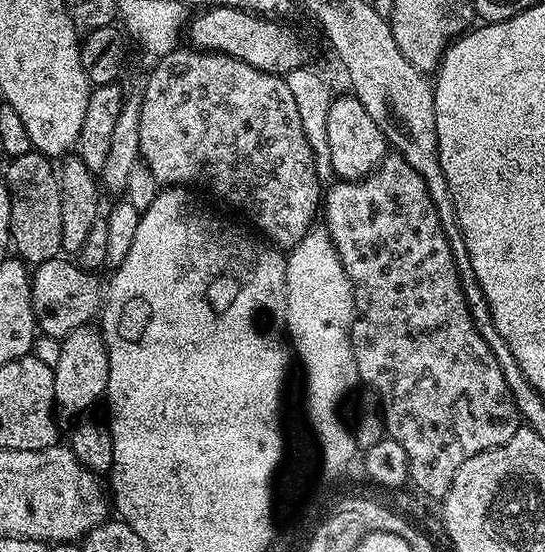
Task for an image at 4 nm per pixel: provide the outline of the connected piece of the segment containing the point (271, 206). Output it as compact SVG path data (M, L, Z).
M177 47L155 63L155 67L146 83L144 93L140 98L140 149L142 150L141 162L156 177L160 185L191 185L199 183L206 191L211 191L218 199L223 199L230 207L235 207L238 211L243 211L260 230L261 234L273 246L279 249L289 249L294 247L304 238L315 226L314 214L320 211L320 191L318 186L320 180L318 170L314 167L314 151L308 145L308 137L304 137L304 125L300 125L300 112L296 109L296 100L292 98L292 93L288 90L285 78L281 75L264 73L252 65L248 65L238 58L216 51L199 51L197 49L184 49Z

